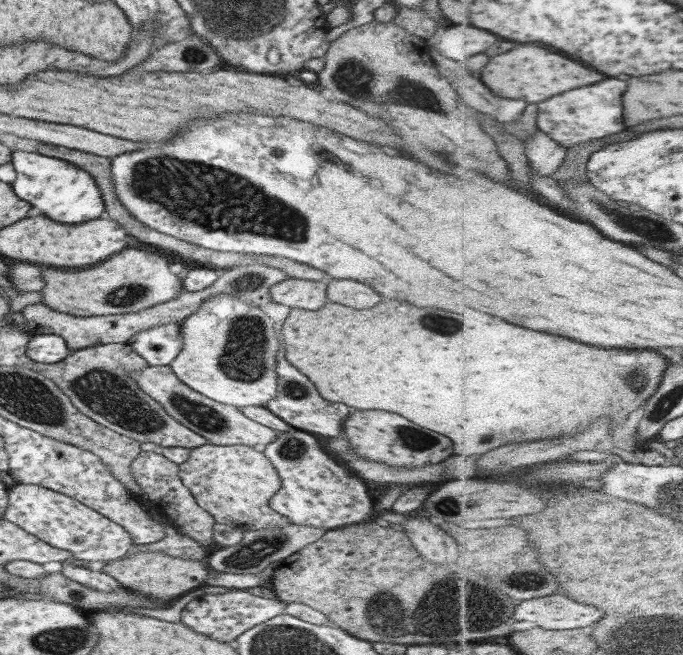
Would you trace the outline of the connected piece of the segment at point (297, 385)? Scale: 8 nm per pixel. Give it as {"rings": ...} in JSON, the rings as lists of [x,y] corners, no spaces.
{"rings":[[[277,353],[276,372],[278,372],[277,395],[268,401],[265,406],[273,412],[278,418],[281,418],[295,429],[306,430],[314,436],[343,436],[343,424],[346,416],[350,414],[350,408],[346,404],[336,404],[336,402],[328,402],[324,398],[320,398],[320,394],[316,392],[314,384],[302,374],[298,372],[294,366],[290,366],[290,362],[284,360],[284,354]]]}

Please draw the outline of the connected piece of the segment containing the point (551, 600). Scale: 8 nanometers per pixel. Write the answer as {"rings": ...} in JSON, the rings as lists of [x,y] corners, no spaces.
{"rings":[[[562,592],[550,597],[524,600],[513,612],[516,621],[535,623],[544,630],[570,630],[592,626],[604,618],[598,606],[576,602]]]}

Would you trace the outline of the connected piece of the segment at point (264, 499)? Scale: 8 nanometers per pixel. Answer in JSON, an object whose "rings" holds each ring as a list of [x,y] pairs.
{"rings":[[[206,443],[191,449],[188,460],[179,465],[179,477],[196,502],[215,518],[216,523],[251,530],[291,525],[288,524],[289,520],[274,512],[268,504],[268,500],[280,488],[280,476],[270,460],[250,446]]]}

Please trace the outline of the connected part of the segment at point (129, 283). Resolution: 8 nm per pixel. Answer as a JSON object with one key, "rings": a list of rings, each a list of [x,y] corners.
{"rings":[[[126,248],[114,254],[110,260],[96,268],[78,272],[44,270],[46,286],[42,288],[42,302],[61,313],[77,317],[128,314],[156,307],[159,303],[171,301],[183,289],[182,280],[168,269],[166,258],[156,254]]]}

